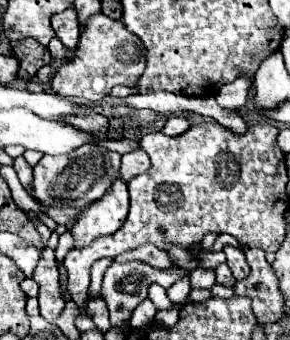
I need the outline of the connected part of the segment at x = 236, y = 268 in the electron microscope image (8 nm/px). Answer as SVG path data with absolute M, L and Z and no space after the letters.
M224 246L224 252L226 252L226 258L228 258L226 264L230 266L234 278L236 280L246 278L250 274L250 266L248 266L248 262L244 258L244 252L238 250L238 248L234 248L234 246Z

